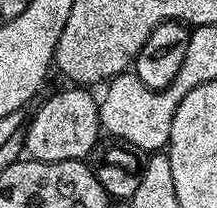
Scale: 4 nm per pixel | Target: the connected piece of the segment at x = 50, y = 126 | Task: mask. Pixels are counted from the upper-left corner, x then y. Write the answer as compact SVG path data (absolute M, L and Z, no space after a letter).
M70 85L67 91L58 91L51 99L46 99L38 107L38 112L31 117L25 126L25 154L36 161L51 163L52 161L68 161L69 159L87 158L86 154L93 152L99 146L100 120L97 98L93 99L85 87Z

